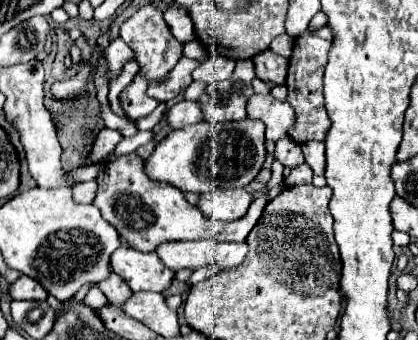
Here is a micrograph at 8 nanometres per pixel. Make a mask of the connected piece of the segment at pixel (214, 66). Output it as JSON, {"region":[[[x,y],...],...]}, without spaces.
{"region":[[[214,54],[198,70],[194,70],[192,76],[194,76],[194,80],[200,80],[200,82],[206,82],[206,84],[218,84],[218,82],[226,80],[228,76],[232,76],[234,64],[236,64],[236,60]]]}

